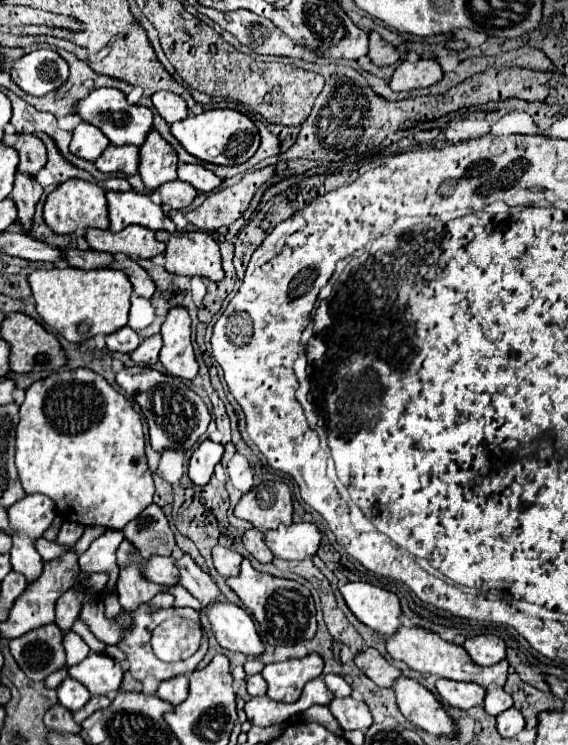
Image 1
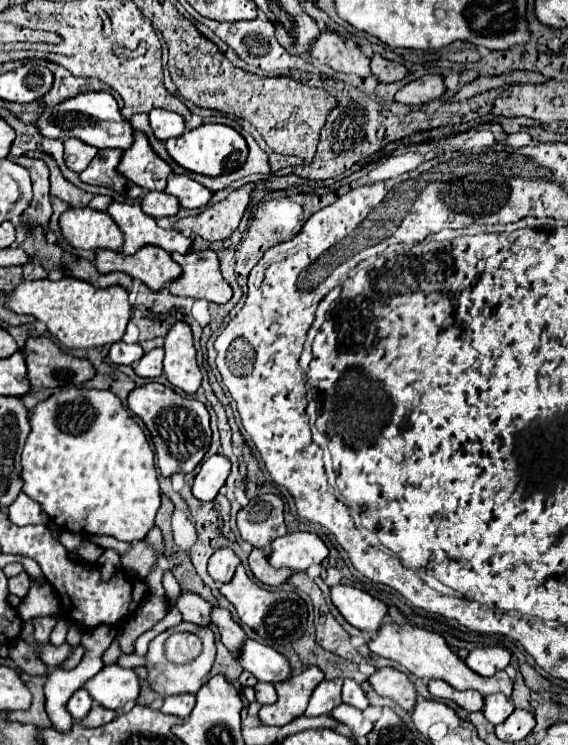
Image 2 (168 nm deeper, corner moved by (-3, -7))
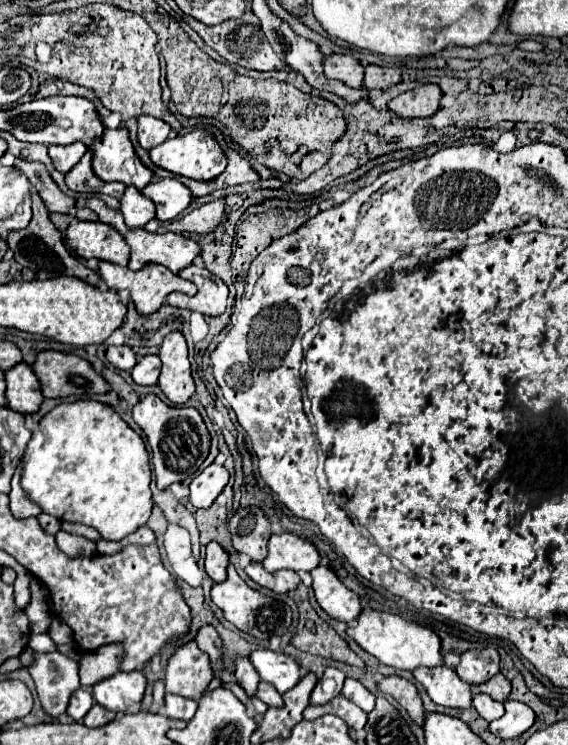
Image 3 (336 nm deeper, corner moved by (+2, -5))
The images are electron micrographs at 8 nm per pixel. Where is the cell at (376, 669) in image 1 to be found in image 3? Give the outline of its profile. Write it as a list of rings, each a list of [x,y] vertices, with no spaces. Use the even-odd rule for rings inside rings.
[[[384,676],[378,682],[378,690],[384,692],[384,694],[390,694],[410,714],[410,718],[416,724],[422,726],[426,712],[424,712],[422,700],[418,696],[418,690],[416,690],[416,686],[410,680],[400,678],[400,676]]]

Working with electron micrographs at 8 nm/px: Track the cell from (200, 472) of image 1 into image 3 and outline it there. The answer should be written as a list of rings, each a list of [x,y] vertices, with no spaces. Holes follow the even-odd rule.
[[[210,464],[190,482],[190,502],[196,508],[208,508],[228,484],[228,470],[220,464]]]

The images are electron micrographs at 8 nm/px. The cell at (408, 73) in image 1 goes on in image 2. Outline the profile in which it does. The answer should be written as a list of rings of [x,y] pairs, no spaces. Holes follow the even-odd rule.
[[[427,74],[423,78],[403,86],[395,94],[395,102],[401,102],[401,104],[425,104],[425,102],[431,102],[435,98],[441,98],[443,94],[445,94],[443,76]]]

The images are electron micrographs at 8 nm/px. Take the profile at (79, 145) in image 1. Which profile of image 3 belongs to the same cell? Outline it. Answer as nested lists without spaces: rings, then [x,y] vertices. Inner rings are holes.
[[[74,142],[74,144],[68,144],[68,146],[50,146],[48,154],[50,154],[56,170],[66,174],[80,162],[80,158],[84,156],[86,150],[88,148],[82,142]]]

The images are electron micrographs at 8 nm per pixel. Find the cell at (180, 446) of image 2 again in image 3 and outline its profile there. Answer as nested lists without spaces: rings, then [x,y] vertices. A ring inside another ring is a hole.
[[[146,394],[140,396],[140,402],[132,408],[132,418],[144,430],[152,448],[152,466],[158,488],[190,478],[206,460],[210,450],[210,434],[194,406],[168,406],[156,394]]]

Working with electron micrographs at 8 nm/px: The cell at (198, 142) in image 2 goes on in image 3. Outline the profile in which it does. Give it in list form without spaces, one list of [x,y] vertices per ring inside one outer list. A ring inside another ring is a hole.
[[[194,130],[194,132],[188,132],[184,136],[170,138],[170,140],[162,142],[160,146],[152,148],[150,158],[156,166],[170,170],[172,174],[192,178],[192,180],[212,180],[218,174],[222,174],[224,168],[228,166],[228,158],[226,158],[222,146],[214,138],[214,134],[208,130]]]

